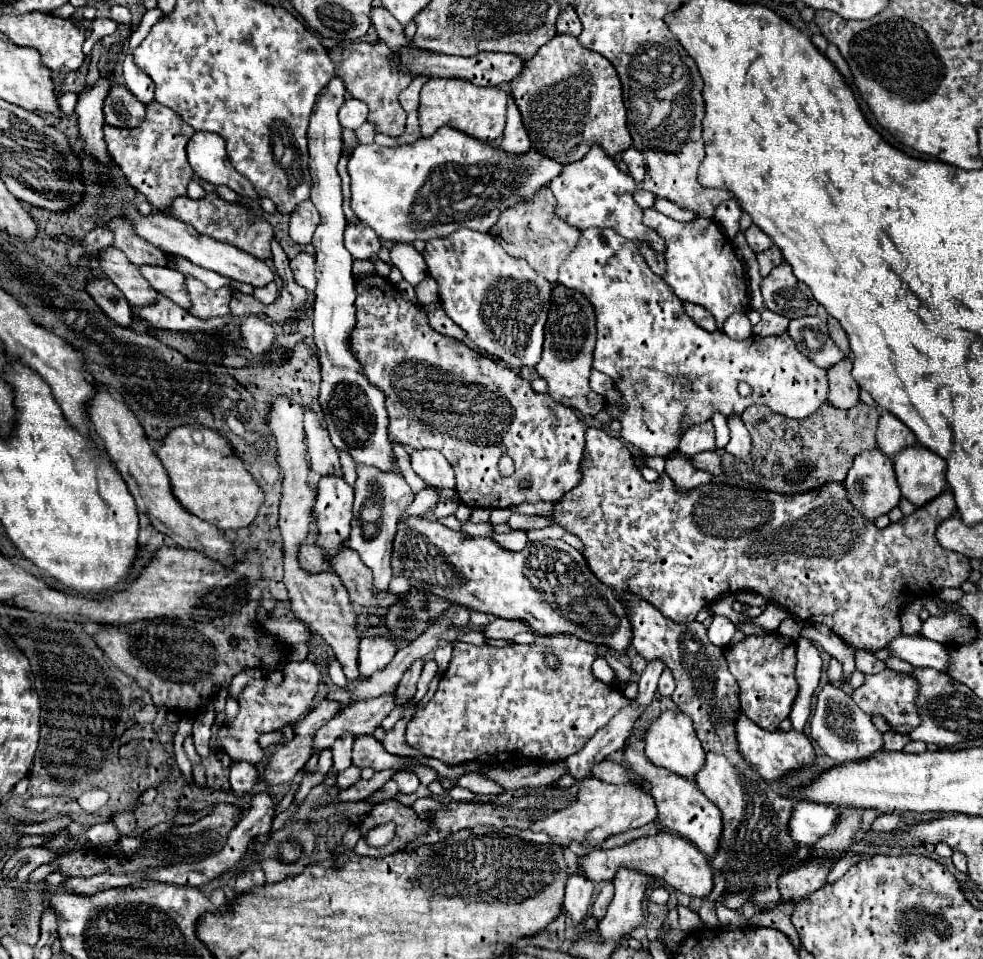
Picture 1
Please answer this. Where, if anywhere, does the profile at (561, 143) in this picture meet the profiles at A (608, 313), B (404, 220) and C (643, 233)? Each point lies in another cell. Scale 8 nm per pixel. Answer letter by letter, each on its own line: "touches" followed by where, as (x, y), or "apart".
A: apart
B: touches (546, 156)
C: touches (588, 152)

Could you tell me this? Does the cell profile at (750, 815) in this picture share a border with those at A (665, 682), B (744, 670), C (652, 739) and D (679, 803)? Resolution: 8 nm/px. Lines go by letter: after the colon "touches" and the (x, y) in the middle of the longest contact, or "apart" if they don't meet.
A: touches (673, 679)
B: touches (734, 679)
C: touches (698, 739)
D: touches (718, 809)

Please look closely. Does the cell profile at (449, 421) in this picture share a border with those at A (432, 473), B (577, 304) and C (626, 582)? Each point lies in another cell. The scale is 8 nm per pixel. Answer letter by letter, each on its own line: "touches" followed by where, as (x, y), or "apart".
A: touches (444, 457)
B: touches (559, 401)
C: touches (579, 466)

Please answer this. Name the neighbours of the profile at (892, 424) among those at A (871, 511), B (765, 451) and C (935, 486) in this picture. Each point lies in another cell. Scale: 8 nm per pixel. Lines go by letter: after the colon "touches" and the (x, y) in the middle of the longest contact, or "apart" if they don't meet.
A: touches (884, 454)
B: touches (876, 429)
C: touches (903, 449)

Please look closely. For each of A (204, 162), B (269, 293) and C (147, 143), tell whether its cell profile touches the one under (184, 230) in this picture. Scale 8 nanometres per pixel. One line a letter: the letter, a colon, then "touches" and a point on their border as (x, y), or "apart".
A: apart
B: touches (265, 285)
C: touches (162, 212)

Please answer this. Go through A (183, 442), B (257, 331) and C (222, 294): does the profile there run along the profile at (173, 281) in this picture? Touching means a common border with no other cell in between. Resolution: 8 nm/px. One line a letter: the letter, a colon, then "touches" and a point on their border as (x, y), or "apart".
A: apart
B: apart
C: touches (188, 294)

